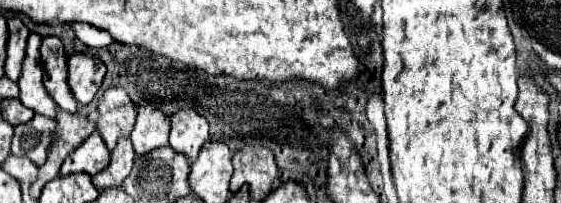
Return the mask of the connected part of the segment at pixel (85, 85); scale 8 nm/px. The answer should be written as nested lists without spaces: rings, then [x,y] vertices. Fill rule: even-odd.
[[[81,52],[69,54],[67,70],[69,70],[69,86],[75,100],[79,104],[89,104],[97,94],[103,76],[107,72],[103,60],[99,56],[81,54]]]

